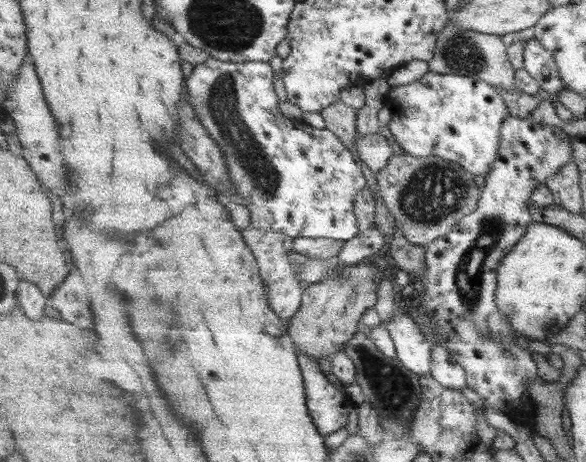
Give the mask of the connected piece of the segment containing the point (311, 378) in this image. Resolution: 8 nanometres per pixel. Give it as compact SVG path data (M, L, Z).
M297 351L301 375L304 375L308 408L316 426L325 437L343 429L357 404L343 389L337 389L321 371L319 363Z

